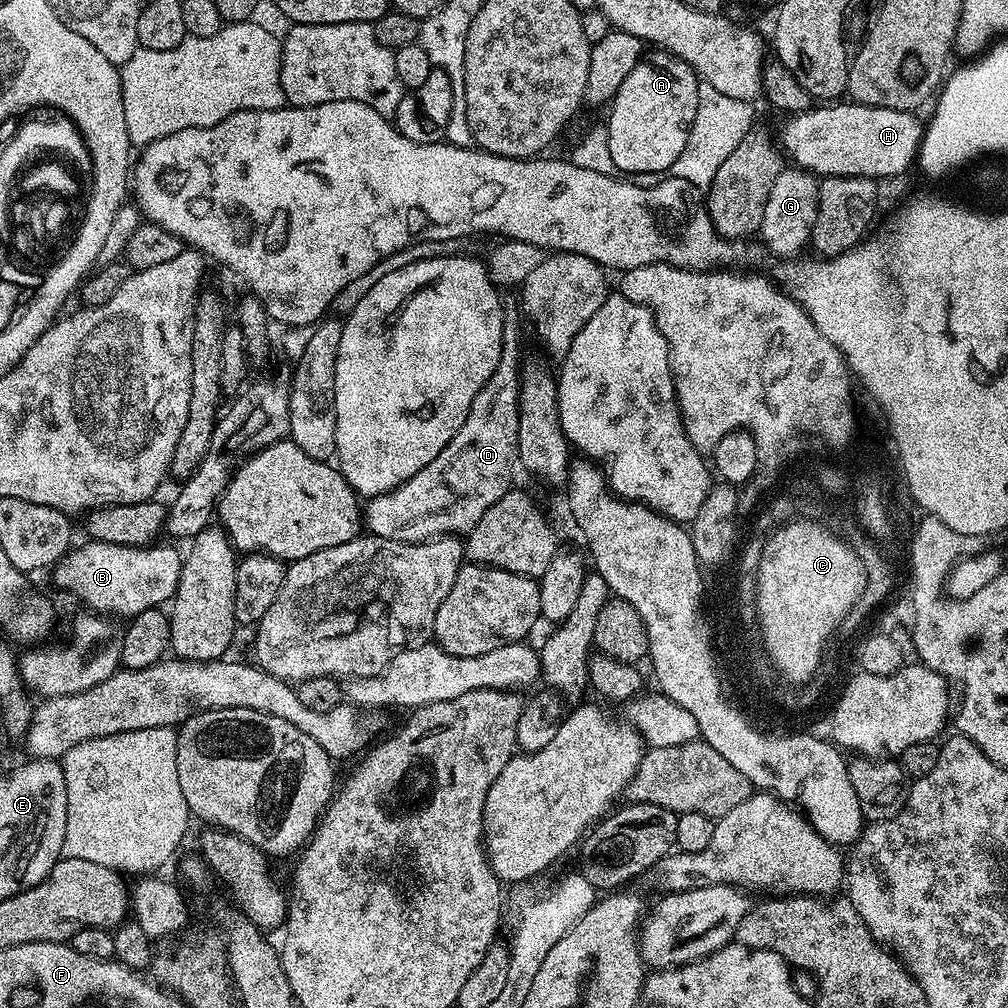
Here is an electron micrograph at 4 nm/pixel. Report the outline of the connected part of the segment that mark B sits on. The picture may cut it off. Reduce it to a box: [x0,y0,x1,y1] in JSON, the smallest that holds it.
[52,540,183,618]

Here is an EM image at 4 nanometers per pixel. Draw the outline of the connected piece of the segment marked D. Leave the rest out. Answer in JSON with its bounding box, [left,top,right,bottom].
[364,304,522,544]

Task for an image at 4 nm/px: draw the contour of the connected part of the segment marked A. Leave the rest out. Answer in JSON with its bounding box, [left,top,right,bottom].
[607,50,701,174]

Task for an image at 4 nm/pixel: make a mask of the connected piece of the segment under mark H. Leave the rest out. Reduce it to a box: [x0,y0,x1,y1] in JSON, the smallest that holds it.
[778,102,925,181]

